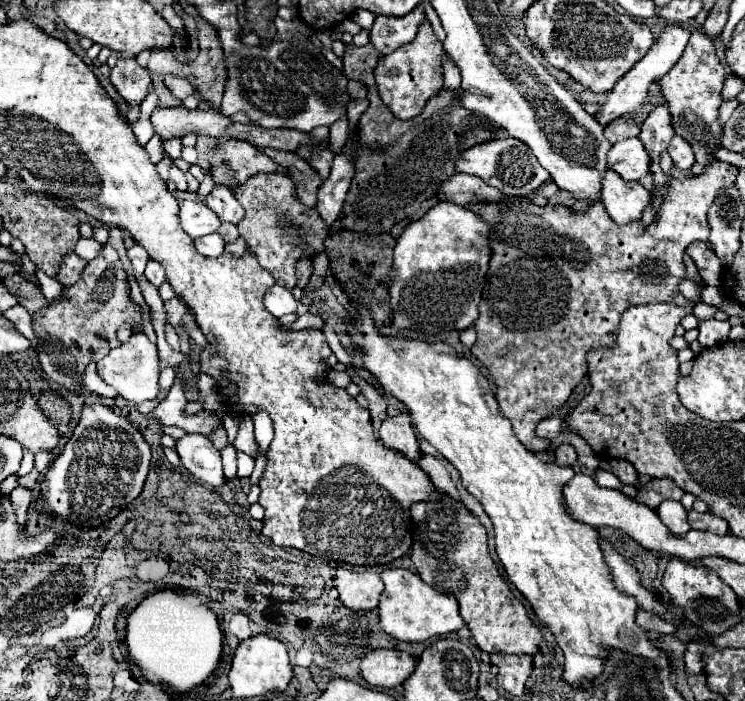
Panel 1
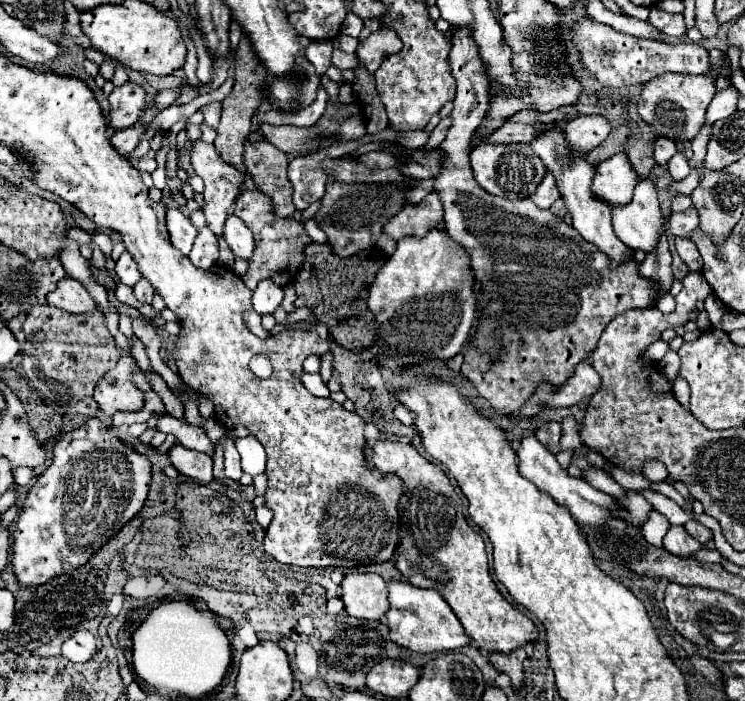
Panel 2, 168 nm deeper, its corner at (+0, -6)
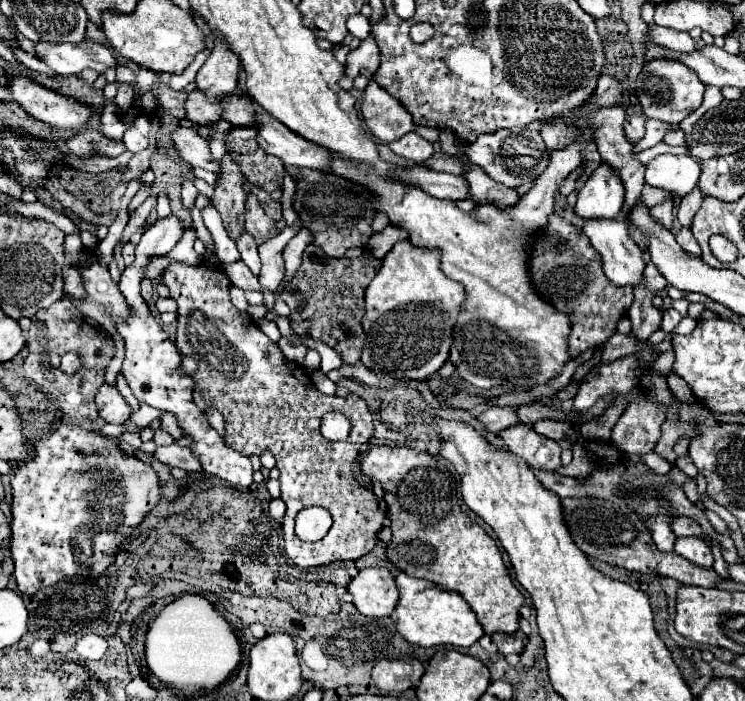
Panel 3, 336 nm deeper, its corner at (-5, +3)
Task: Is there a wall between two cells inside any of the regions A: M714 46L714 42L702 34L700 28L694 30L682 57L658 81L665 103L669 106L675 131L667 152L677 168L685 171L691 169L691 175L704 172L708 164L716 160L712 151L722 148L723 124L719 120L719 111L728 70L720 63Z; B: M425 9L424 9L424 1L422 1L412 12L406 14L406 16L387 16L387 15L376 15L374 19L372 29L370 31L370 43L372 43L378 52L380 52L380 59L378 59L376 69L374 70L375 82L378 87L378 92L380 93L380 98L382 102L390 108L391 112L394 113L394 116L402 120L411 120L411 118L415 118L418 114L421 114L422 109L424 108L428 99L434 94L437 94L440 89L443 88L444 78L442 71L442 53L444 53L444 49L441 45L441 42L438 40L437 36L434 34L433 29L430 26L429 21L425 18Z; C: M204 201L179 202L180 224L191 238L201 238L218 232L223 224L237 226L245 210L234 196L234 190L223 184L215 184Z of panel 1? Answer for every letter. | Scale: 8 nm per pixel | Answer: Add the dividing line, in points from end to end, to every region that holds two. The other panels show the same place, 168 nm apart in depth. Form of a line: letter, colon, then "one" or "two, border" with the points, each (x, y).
A: two, border (675, 135), (679, 134), (691, 147), (694, 157), (691, 169)
B: two, border (426, 20), (418, 28), (417, 34), (408, 43), (400, 45), (389, 53), (380, 55)
C: two, border (202, 202), (214, 212), (224, 223)

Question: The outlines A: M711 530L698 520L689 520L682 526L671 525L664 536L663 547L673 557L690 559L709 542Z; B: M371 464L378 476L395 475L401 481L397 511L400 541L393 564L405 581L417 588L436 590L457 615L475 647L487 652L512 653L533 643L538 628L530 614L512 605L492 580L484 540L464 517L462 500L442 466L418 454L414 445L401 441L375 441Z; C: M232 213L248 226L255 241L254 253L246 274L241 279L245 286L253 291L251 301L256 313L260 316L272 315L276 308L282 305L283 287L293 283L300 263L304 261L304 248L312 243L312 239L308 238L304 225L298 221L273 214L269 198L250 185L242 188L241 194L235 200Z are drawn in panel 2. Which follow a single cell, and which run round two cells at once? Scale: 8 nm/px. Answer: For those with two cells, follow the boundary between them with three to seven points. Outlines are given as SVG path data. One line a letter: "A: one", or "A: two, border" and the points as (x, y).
A: two, border (683, 524), (687, 532), (701, 546)
B: one
C: two, border (282, 287), (274, 281), (264, 279), (256, 285), (253, 291)

